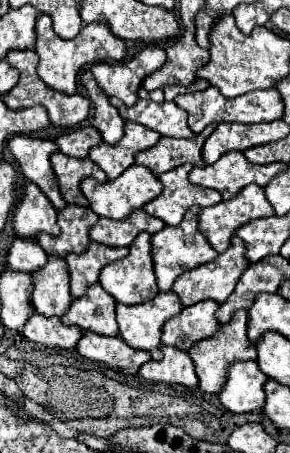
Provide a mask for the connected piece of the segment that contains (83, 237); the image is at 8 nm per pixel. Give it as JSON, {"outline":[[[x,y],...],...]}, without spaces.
{"outline":[[[66,206],[64,212],[58,212],[58,224],[62,234],[58,238],[40,234],[38,244],[44,248],[48,256],[66,258],[66,254],[82,254],[90,246],[90,228],[100,220],[90,208],[82,206]]]}

